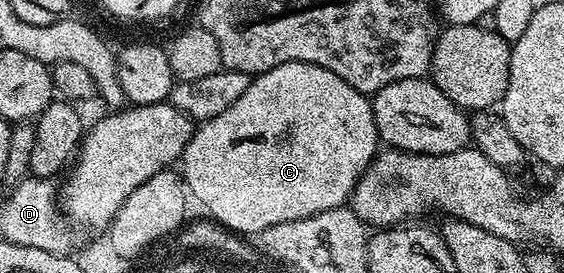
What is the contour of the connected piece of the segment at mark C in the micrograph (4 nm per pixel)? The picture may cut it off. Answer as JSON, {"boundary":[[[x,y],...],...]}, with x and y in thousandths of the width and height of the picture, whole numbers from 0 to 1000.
{"boundary":[[[509,227],[493,234],[493,249],[479,249],[472,264],[452,275],[441,297],[436,337],[401,396],[401,410],[392,410],[388,425],[379,425],[372,440],[353,451],[342,473],[337,498],[337,527],[330,527],[323,582],[323,648],[326,678],[339,722],[348,725],[392,813],[397,828],[406,828],[406,846],[427,864],[459,864],[479,821],[507,821],[507,806],[535,806],[543,791],[557,791],[564,777],[590,769],[612,751],[619,736],[621,714],[629,696],[631,678],[652,626],[652,604],[670,560],[676,531],[674,491],[667,480],[663,454],[663,410],[660,377],[647,348],[637,344],[606,278],[592,278],[578,249],[564,249],[564,234],[543,234],[541,227]]]}

